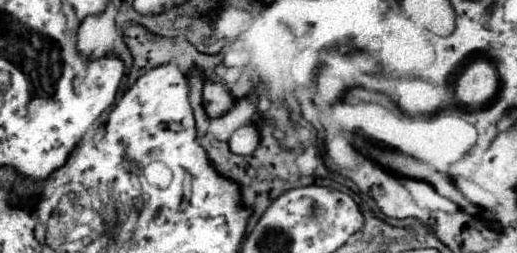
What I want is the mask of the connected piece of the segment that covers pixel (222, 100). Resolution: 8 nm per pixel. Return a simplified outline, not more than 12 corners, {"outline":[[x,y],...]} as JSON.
{"outline":[[206,81],[205,109],[226,113],[235,98],[223,84]]}

